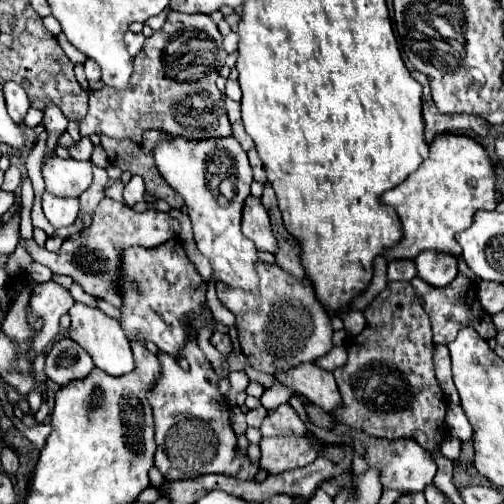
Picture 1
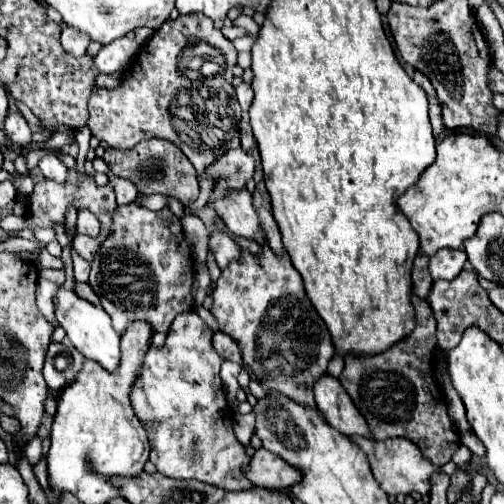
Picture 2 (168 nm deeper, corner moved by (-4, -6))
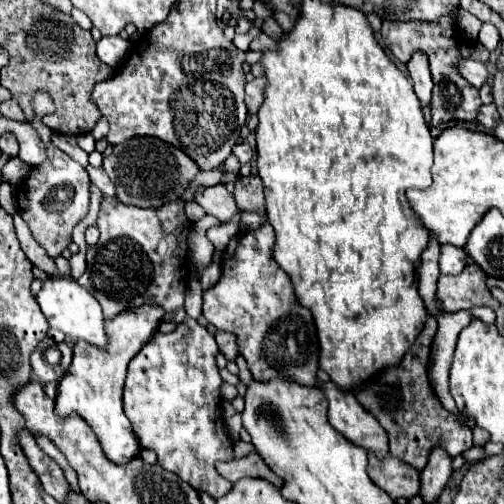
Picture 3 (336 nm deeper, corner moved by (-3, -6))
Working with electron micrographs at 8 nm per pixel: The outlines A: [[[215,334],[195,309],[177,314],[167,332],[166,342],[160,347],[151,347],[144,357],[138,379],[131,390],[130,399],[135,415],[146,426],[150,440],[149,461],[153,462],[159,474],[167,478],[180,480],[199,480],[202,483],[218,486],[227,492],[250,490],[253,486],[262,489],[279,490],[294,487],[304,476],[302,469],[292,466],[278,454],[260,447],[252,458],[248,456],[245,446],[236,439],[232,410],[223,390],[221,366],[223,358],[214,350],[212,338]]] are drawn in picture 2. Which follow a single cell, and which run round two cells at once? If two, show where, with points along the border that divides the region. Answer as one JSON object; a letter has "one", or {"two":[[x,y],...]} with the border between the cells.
{"A":{"two":[[251,458],[242,469],[253,485]]}}

